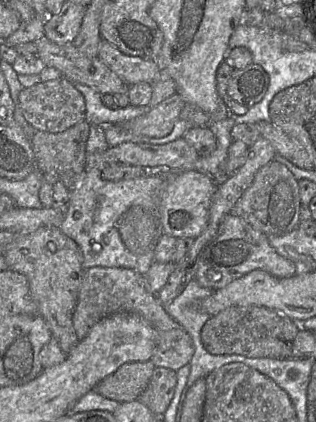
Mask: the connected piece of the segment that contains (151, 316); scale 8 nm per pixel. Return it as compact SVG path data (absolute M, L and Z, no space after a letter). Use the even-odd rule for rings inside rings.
M92 267L85 270L72 317L78 339L83 340L95 324L117 313L137 314L151 324L155 348L150 360L156 367L177 371L190 363L194 354L190 335L167 313L158 299L158 294L155 295L147 289L145 275L122 267Z

